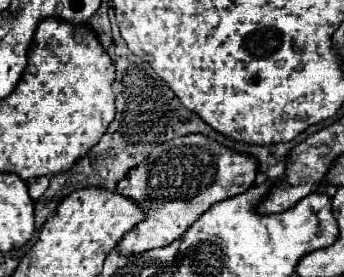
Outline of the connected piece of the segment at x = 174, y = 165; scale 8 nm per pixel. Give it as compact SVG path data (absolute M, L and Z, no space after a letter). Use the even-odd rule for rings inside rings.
M200 133L178 137L160 145L126 175L128 187L122 189L122 193L132 197L148 217L124 235L124 239L118 243L118 251L124 255L142 253L180 239L214 203L250 189L256 173L258 161L252 155L236 153L234 149L228 149Z

